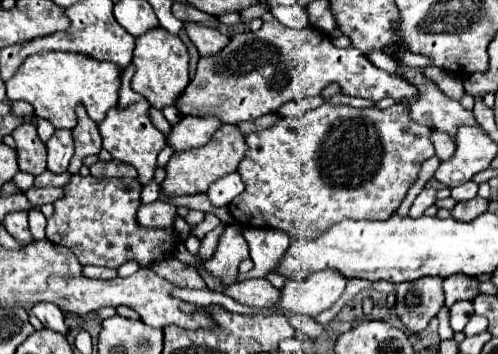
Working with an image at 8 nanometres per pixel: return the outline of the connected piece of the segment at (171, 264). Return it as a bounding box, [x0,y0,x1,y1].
[150,258,204,288]

